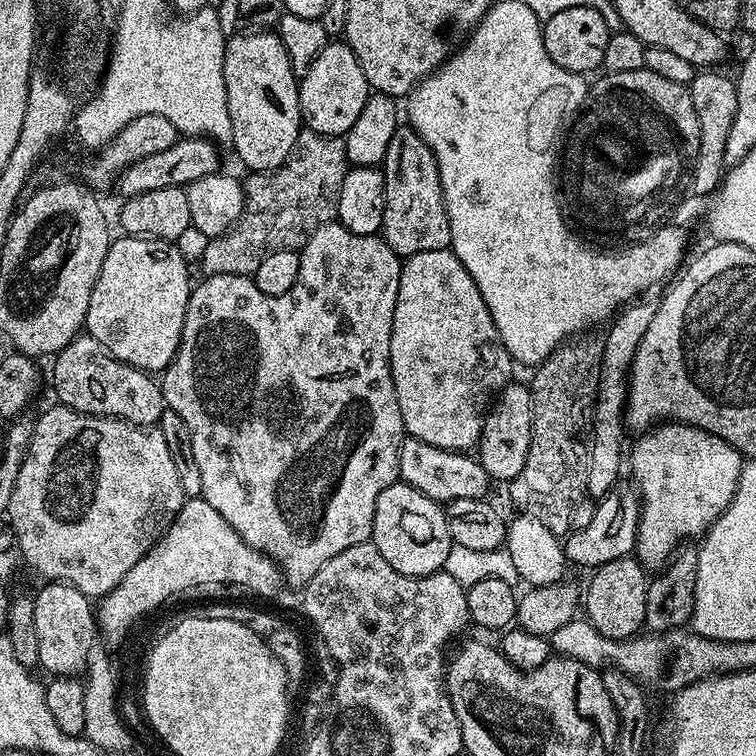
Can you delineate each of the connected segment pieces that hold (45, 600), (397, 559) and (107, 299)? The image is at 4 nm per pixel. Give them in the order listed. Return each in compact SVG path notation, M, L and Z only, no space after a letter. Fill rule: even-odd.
M48 582L34 596L34 627L38 634L40 668L53 677L79 677L87 666L87 654L97 641L98 625L93 601L69 584Z
M403 482L386 486L386 490L378 494L371 543L376 545L382 558L398 570L398 574L415 577L441 571L446 554L450 554L453 545L443 507L437 501L426 498L426 494L414 490L414 486Z
M127 234L121 235L121 240L113 239L108 246L108 253L102 262L102 270L98 274L98 282L94 282L94 290L90 294L90 306L88 313L84 319L84 328L87 335L94 337L98 342L102 342L105 352L110 353L114 358L118 358L122 362L126 362L130 366L134 366L138 370L149 374L163 373L164 369L171 364L172 359L176 356L176 351L180 345L182 338L182 326L186 318L186 306L188 299L194 287L194 280L188 277L189 261L184 260L180 253L179 247L175 243L167 240L150 240L146 236L130 236Z

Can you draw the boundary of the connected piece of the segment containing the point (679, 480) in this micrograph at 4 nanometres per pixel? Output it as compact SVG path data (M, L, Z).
M660 422L651 430L637 435L635 439L636 445L632 448L631 479L640 493L640 521L634 556L645 566L660 566L671 560L677 548L691 541L688 540L691 536L703 537L712 523L724 513L736 492L742 457L734 446L730 446L722 438L689 424Z

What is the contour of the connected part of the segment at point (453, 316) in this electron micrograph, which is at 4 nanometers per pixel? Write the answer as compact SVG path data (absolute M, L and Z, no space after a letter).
M448 248L426 250L422 254L414 254L407 257L400 265L398 302L394 306L394 326L390 334L390 366L394 378L394 390L398 394L398 406L402 410L404 431L411 439L430 442L430 446L448 448L452 452L468 452L479 445L484 417L494 397L513 379L514 361L498 334L498 326L494 326L494 318L490 318L490 310L486 302L482 302L482 294L478 294L478 286L474 286L474 278L466 274L466 266L462 266L462 262L458 262L456 255Z

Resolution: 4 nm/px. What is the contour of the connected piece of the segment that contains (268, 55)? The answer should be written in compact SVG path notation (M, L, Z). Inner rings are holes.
M272 30L252 31L256 32L241 31L233 35L226 43L224 85L226 86L226 106L230 110L230 126L232 127L231 147L236 148L237 158L248 167L249 173L273 172L274 169L284 165L302 130L300 86L297 73L293 72L290 66L286 46L282 46L279 35Z

